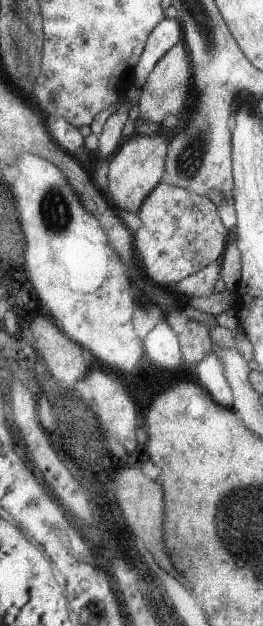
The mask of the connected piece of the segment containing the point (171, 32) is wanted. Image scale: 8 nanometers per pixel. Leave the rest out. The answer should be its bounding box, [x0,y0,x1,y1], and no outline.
[134,19,182,89]

